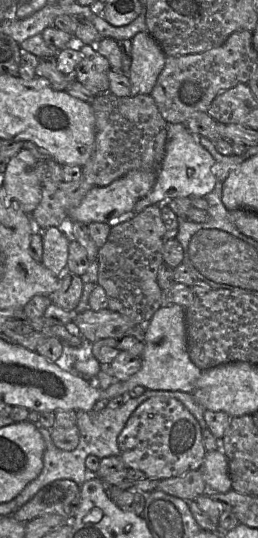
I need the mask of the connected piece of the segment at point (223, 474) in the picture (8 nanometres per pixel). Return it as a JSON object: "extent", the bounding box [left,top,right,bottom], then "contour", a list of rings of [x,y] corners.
{"extent":[201,449,232,493],"contour":[[[221,449],[206,453],[201,471],[209,488],[219,493],[232,490],[228,458]]]}

